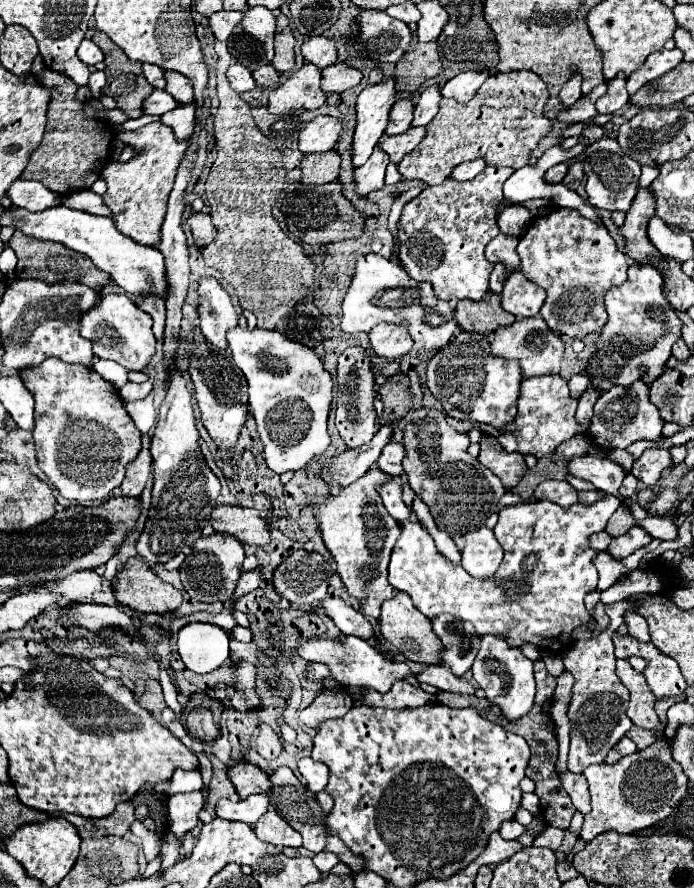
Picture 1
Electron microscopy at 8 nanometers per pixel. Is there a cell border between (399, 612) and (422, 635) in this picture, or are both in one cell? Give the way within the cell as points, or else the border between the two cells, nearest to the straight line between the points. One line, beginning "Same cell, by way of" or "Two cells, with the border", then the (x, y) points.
Same cell, by way of (410, 624)

